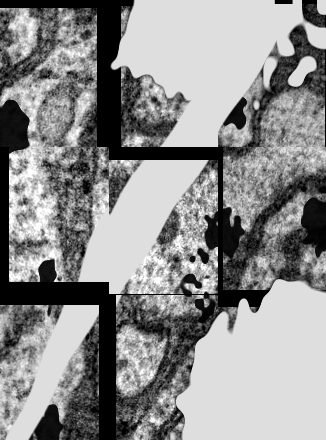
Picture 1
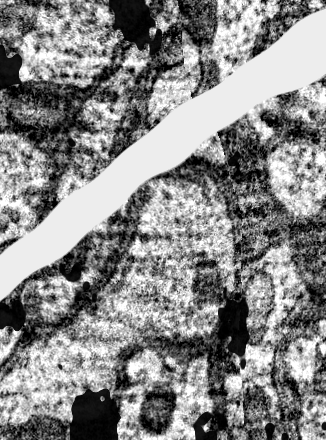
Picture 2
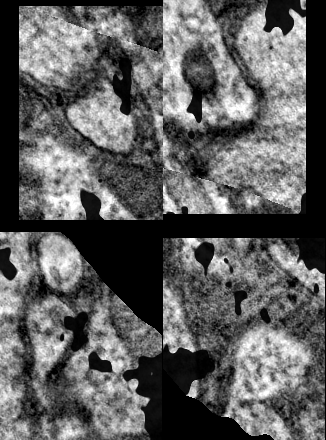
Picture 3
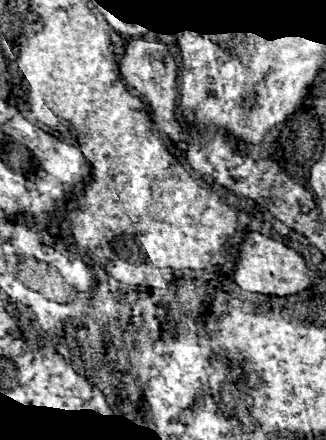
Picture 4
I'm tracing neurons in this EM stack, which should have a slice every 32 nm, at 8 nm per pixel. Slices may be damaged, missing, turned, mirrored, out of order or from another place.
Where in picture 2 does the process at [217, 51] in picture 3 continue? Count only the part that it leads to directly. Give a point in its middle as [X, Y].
[168, 406]

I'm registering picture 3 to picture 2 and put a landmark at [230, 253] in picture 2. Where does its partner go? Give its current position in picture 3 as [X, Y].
[301, 276]

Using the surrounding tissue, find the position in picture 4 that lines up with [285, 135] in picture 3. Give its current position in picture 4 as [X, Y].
[112, 148]

